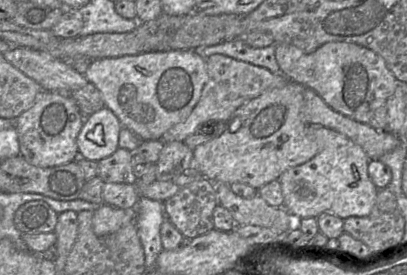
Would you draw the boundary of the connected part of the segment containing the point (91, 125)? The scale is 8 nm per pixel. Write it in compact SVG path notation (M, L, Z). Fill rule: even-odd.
M106 107L85 116L77 137L79 154L84 159L96 162L111 156L119 148L119 134L122 128L115 114Z

